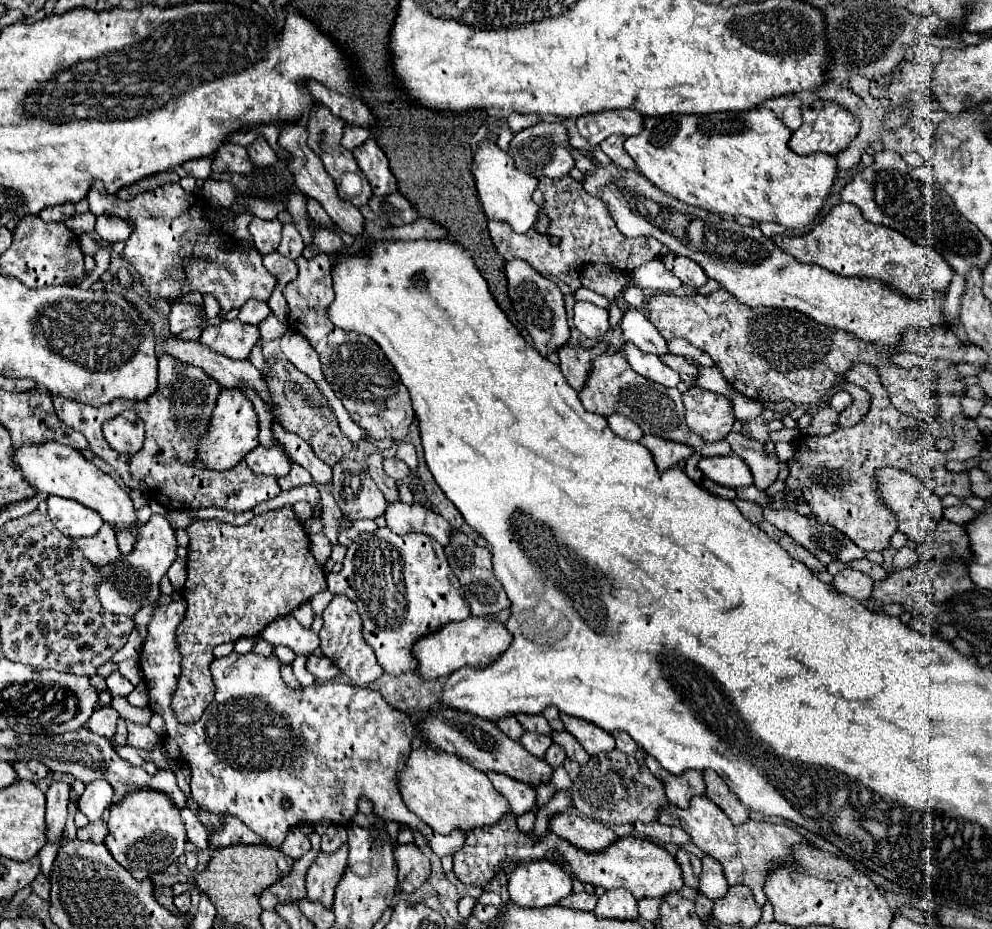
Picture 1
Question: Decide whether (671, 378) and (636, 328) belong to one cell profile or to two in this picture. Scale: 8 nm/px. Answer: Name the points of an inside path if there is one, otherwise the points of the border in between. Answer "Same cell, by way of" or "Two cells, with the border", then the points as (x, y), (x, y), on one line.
Two cells, with the border (625, 342), (633, 343), (634, 345), (636, 345), (636, 347), (638, 347), (638, 349), (641, 349), (646, 353), (659, 356)

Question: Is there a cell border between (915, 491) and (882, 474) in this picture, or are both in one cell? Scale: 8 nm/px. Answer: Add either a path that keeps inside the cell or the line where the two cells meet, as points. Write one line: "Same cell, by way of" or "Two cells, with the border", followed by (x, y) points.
Same cell, by way of (898, 477)

